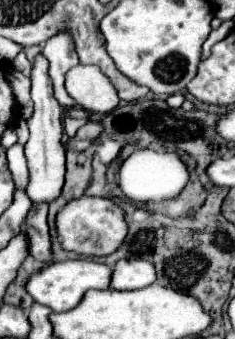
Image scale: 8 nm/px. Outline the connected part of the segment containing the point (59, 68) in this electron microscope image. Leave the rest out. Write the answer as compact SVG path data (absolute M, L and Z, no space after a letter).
M60 32L52 36L46 46L42 48L42 54L50 60L50 78L54 82L54 98L60 102L62 108L72 108L76 102L70 98L70 94L64 88L64 76L72 66L78 66L78 54L74 50L74 42L70 34Z

